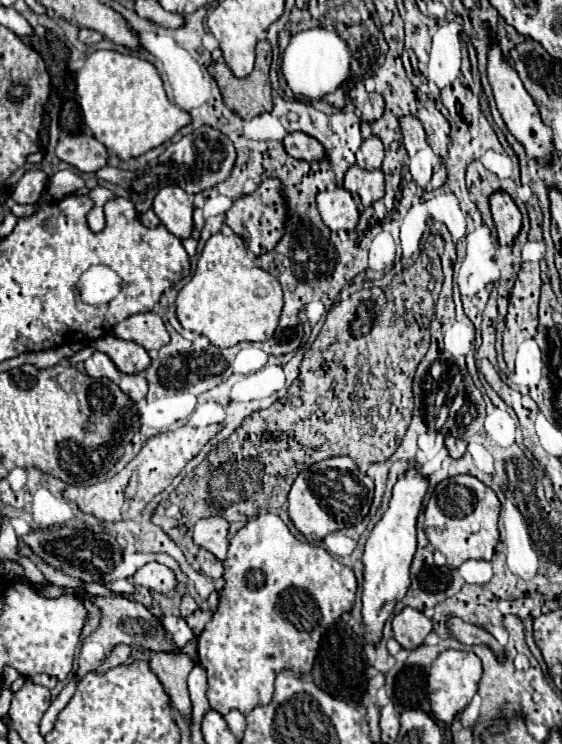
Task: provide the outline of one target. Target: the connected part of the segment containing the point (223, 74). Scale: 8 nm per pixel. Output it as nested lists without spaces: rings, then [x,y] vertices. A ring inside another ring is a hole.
[[[268,40],[264,42],[258,42],[256,46],[256,66],[254,66],[254,72],[244,78],[244,80],[234,80],[232,82],[232,72],[226,64],[222,62],[214,62],[208,66],[208,72],[210,76],[218,82],[218,88],[222,92],[222,98],[224,98],[224,104],[236,112],[242,120],[252,120],[254,116],[260,116],[262,112],[270,112],[272,110],[272,98],[270,98],[270,82],[268,82],[268,70],[270,70],[270,62],[272,62],[272,48],[268,44]]]

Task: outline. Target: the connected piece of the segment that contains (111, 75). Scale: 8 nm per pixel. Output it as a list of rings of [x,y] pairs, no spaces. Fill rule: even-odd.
[[[114,50],[92,52],[77,73],[76,95],[84,124],[110,152],[122,160],[138,158],[170,140],[180,128],[190,124],[190,114],[166,98],[156,66],[134,54]]]

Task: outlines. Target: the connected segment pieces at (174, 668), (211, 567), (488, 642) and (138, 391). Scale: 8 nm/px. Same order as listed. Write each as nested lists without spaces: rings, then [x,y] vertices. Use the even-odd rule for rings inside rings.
[[[148,650],[150,656],[150,668],[164,684],[172,708],[180,710],[190,720],[190,696],[188,696],[188,674],[196,666],[192,658],[184,652],[172,652],[172,654],[156,654]]]
[[[200,548],[198,554],[196,554],[196,562],[198,562],[200,570],[202,570],[206,576],[210,576],[212,580],[222,578],[222,562],[220,562],[214,554],[210,554],[208,550]]]
[[[452,618],[448,622],[450,630],[452,630],[452,636],[458,638],[462,644],[468,644],[468,646],[474,646],[474,644],[482,644],[482,646],[488,646],[492,648],[492,652],[496,654],[496,658],[504,658],[504,648],[498,644],[498,640],[486,632],[484,628],[478,628],[478,626],[472,626],[472,624],[466,624],[462,622],[460,618]]]
[[[122,374],[118,386],[124,390],[124,394],[128,394],[128,398],[132,398],[132,402],[140,402],[148,392],[146,380],[138,374]]]

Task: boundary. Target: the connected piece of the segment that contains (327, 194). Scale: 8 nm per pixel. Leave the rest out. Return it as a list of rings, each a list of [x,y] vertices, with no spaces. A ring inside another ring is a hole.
[[[336,188],[336,190],[324,190],[316,196],[316,204],[322,216],[322,222],[330,228],[330,230],[354,230],[358,224],[358,204],[354,200],[354,196],[344,190],[344,188]]]

